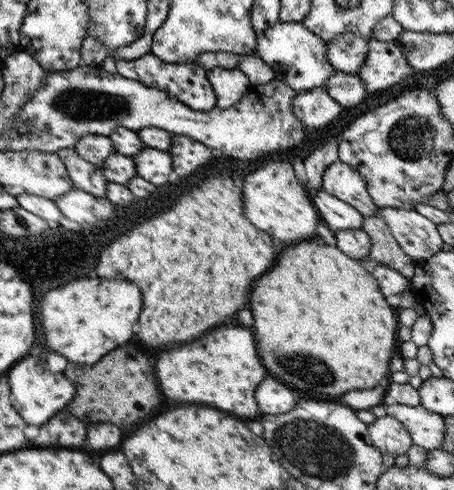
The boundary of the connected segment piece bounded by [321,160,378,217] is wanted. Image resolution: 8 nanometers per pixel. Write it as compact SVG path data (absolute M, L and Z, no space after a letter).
M337 160L327 166L321 177L321 189L358 210L361 217L378 212L367 194L363 177L344 162Z

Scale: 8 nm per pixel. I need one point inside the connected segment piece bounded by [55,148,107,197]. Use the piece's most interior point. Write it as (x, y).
(84, 176)

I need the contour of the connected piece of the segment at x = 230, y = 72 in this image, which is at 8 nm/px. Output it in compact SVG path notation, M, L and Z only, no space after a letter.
M215 67L207 71L207 80L213 87L215 107L231 108L239 102L239 97L244 96L251 89L248 78L238 68Z

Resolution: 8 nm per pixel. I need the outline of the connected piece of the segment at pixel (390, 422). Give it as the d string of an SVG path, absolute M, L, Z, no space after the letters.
M385 415L376 418L367 425L368 435L373 446L380 454L391 454L393 458L407 452L412 444L409 433L404 426L397 422L396 418Z

